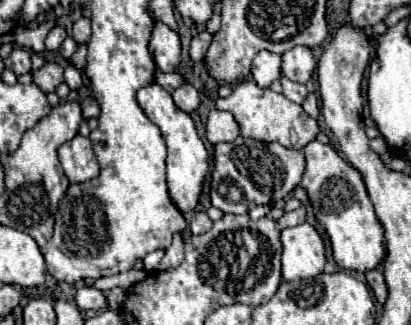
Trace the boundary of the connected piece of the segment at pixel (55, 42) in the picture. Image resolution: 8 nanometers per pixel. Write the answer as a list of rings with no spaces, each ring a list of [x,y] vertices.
[[[53,27],[49,33],[47,33],[47,39],[45,39],[45,49],[47,51],[57,51],[59,45],[67,39],[67,31],[65,27]]]

